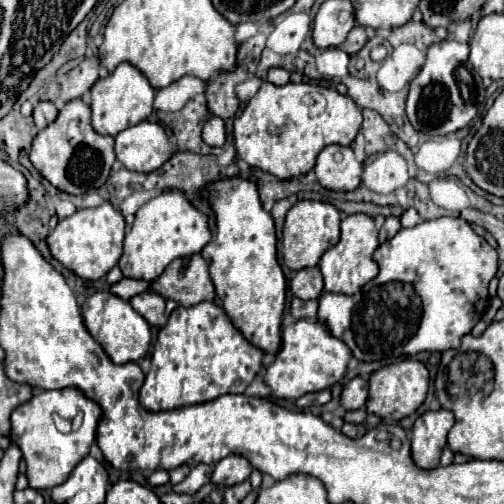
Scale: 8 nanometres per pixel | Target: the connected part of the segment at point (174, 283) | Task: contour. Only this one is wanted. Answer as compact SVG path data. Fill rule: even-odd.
M200 254L192 256L188 266L184 266L182 260L172 262L164 274L150 284L148 292L156 292L164 300L174 300L182 306L194 306L216 296L214 284L208 276L208 264ZM180 268L184 268L184 276L178 274Z

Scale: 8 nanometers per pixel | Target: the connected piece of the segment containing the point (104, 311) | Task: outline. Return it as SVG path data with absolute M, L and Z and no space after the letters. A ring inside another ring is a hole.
M96 292L84 302L82 318L92 338L104 348L104 352L110 356L114 364L138 362L142 356L146 356L152 338L150 324L140 314L136 314L136 310L132 310L132 306L122 298L110 292Z

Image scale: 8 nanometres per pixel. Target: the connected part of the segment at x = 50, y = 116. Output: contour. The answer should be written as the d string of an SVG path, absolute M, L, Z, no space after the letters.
M48 100L38 102L38 106L34 108L34 114L32 114L34 124L36 124L38 130L44 130L48 124L52 124L52 122L56 120L56 116L58 116L58 110L56 110L56 106L54 106L52 102L48 102Z

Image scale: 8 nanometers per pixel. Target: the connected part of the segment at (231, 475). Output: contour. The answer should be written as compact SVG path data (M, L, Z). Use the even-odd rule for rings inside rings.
M226 456L216 464L216 470L212 474L212 482L218 486L234 486L244 480L248 480L252 472L252 464L244 456Z

